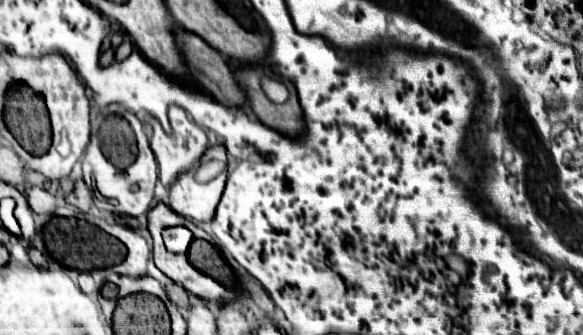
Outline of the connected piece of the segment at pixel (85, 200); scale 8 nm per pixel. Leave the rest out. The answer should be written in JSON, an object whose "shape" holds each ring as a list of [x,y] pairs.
{"shape":[[[78,180],[72,192],[74,193],[70,193],[67,197],[68,203],[76,206],[84,214],[88,214],[93,201],[91,189],[83,180]]]}

